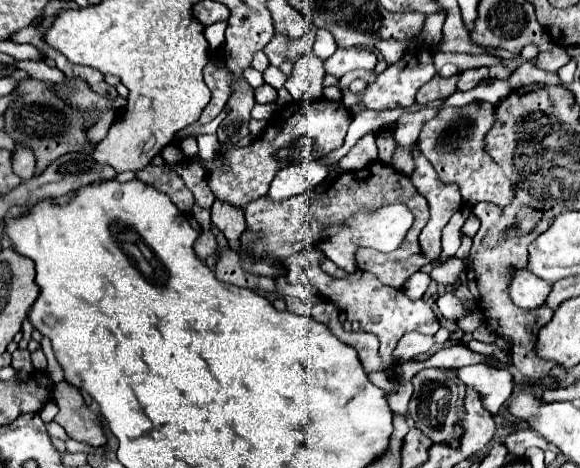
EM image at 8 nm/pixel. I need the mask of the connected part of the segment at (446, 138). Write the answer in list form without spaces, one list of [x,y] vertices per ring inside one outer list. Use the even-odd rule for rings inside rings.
[[[471,101],[461,107],[443,105],[437,115],[423,125],[417,139],[421,155],[427,157],[439,179],[447,185],[459,185],[459,193],[463,197],[463,203],[467,205],[489,201],[497,207],[505,207],[515,197],[515,185],[509,181],[509,177],[505,177],[503,169],[485,151],[485,137],[493,125],[495,105],[491,103]]]

